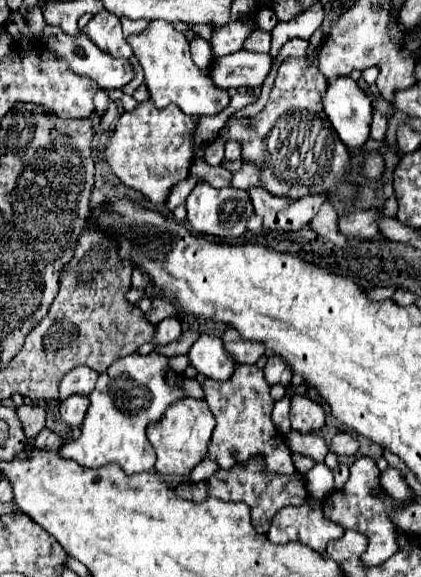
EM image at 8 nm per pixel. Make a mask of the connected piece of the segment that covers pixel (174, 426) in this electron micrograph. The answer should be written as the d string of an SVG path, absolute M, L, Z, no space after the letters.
M183 397L181 401L169 405L165 417L161 417L161 421L157 421L155 425L149 425L147 429L147 437L157 451L155 469L165 475L189 475L189 471L205 457L213 425L213 413L205 399Z

